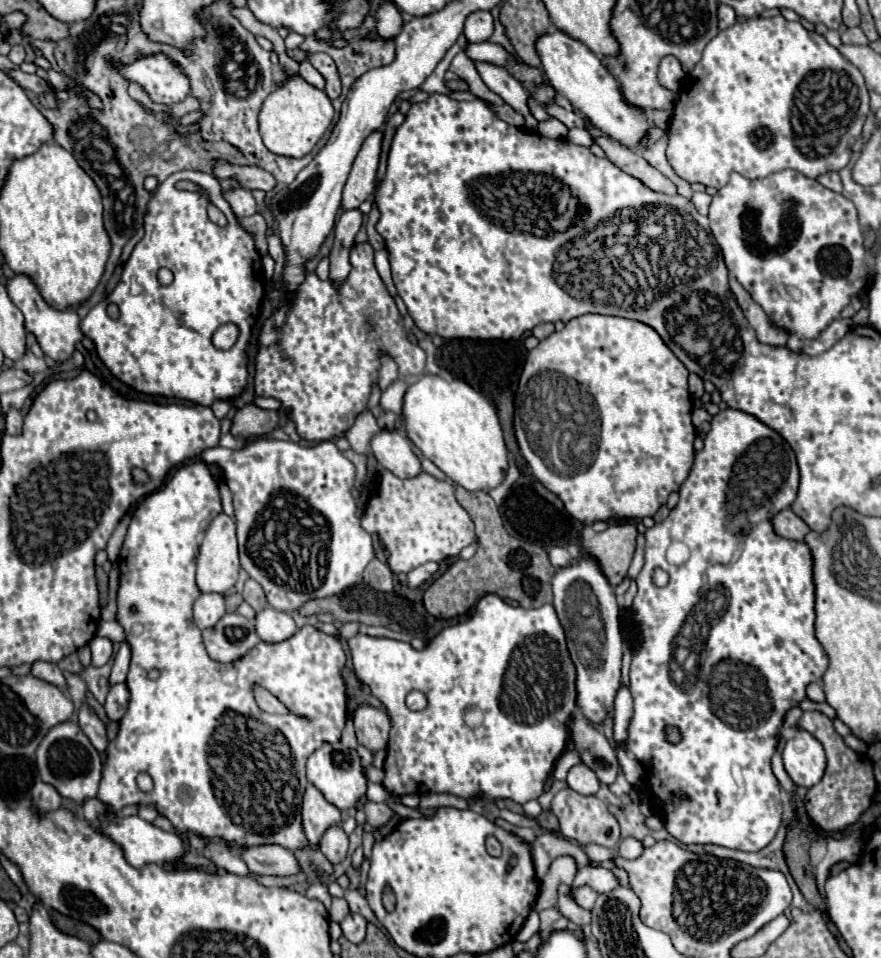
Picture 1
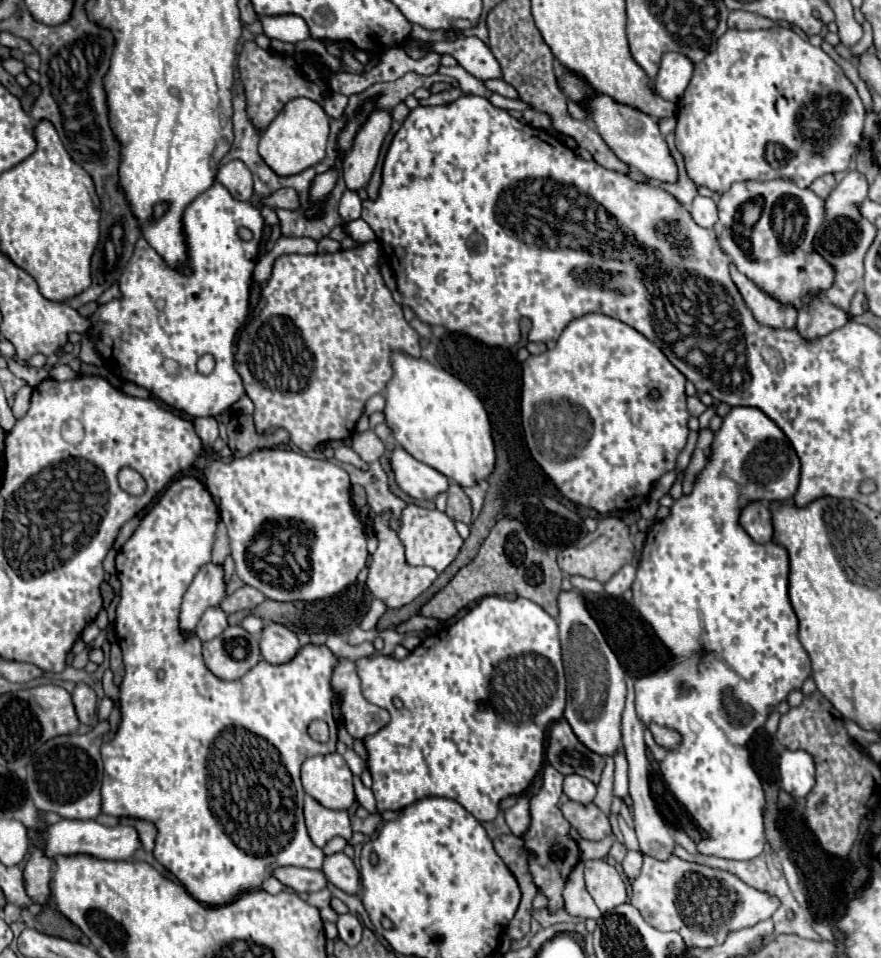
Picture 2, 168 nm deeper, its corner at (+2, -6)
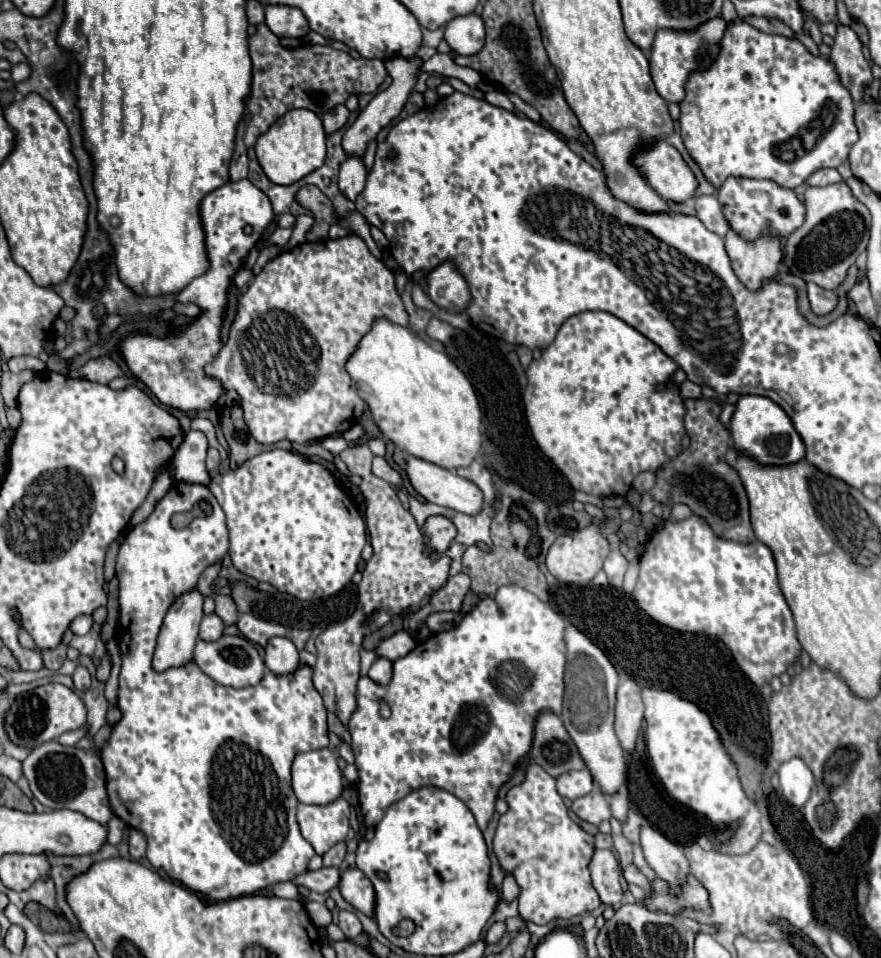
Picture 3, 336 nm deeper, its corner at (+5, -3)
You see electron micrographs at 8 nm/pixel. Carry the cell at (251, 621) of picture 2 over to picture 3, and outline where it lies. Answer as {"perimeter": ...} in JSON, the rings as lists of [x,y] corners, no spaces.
{"perimeter":[[[241,614],[237,626],[239,626],[239,630],[245,634],[247,640],[257,642],[257,644],[261,644],[261,646],[265,646],[267,640],[273,638],[273,636],[287,636],[287,630],[285,630],[283,626],[265,622],[265,620],[261,620],[261,618],[255,618],[253,614]]]}

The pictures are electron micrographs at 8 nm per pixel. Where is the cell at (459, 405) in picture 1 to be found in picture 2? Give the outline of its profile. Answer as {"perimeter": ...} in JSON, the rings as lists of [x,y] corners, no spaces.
{"perimeter":[[[394,351],[390,355],[392,363],[392,379],[384,387],[384,417],[386,425],[392,429],[394,439],[418,461],[434,467],[444,473],[448,479],[470,487],[480,479],[486,479],[494,471],[494,441],[490,433],[490,421],[482,401],[474,395],[474,391],[462,383],[458,377],[448,373],[446,369],[432,365],[424,357],[412,357],[402,351]]]}

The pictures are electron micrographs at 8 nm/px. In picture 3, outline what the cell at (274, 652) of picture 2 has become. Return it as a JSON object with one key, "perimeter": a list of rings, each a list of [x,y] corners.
{"perimeter":[[[275,636],[265,646],[265,666],[273,674],[289,674],[295,672],[299,664],[299,652],[289,638]]]}

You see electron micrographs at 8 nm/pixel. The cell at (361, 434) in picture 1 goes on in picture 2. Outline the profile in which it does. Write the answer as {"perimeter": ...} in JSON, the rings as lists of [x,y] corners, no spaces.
{"perimeter":[[[364,431],[362,435],[352,435],[352,449],[366,461],[366,463],[374,463],[376,459],[380,459],[384,455],[384,443],[372,433],[372,431]]]}

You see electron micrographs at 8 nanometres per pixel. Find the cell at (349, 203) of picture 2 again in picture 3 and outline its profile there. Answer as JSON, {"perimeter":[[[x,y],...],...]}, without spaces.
{"perimeter":[[[347,158],[341,164],[341,172],[339,172],[341,194],[353,202],[355,196],[359,196],[359,192],[363,192],[365,178],[367,178],[367,170],[363,166],[363,160],[361,158]]]}

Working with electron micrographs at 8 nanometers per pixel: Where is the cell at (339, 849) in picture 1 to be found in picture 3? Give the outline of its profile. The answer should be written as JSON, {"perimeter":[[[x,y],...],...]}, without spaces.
{"perimeter":[[[359,868],[341,870],[339,890],[341,890],[341,896],[349,904],[353,904],[359,912],[373,916],[373,906],[375,906],[373,884],[369,882],[369,878],[365,878],[365,874]]]}

